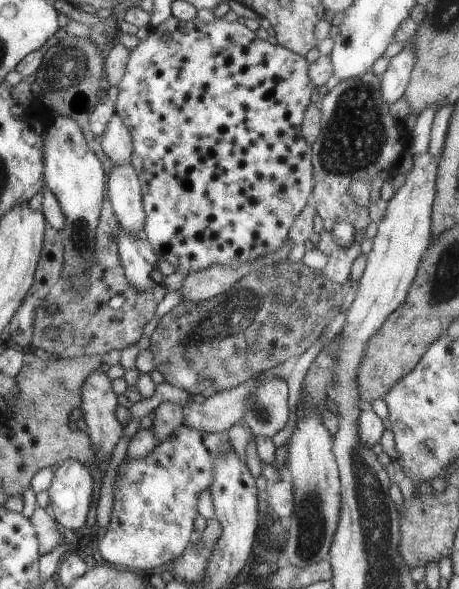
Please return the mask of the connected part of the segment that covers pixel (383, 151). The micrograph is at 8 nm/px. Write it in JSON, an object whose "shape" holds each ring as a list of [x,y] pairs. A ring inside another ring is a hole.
{"shape":[[[370,69],[358,77],[340,80],[320,98],[318,106],[321,111],[320,133],[311,143],[314,182],[309,200],[323,226],[314,248],[327,255],[327,264],[320,269],[323,276],[344,285],[348,281],[351,263],[360,254],[360,243],[365,239],[366,225],[370,221],[368,210],[352,201],[348,184],[355,179],[368,180],[371,182],[370,203],[379,199],[382,183],[394,175],[394,167],[405,150],[408,131],[402,121],[388,114],[389,105],[380,95],[379,76]],[[337,221],[347,221],[354,226],[353,244],[349,248],[338,247],[331,238],[332,226]]]}

